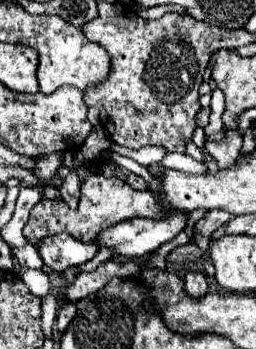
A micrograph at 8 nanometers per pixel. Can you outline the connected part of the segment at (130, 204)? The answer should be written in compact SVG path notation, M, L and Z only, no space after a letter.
M90 175L86 181L82 181L82 197L80 205L76 209L70 209L62 199L54 201L40 201L32 207L30 219L24 227L24 237L36 245L42 237L48 233L60 233L66 231L78 241L92 241L102 229L120 223L124 219L132 217L162 217L162 209L158 209L158 201L152 191L136 191L128 183L124 183L118 177L104 177L104 175Z

